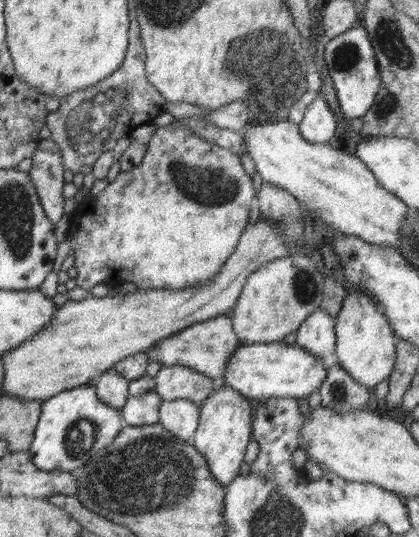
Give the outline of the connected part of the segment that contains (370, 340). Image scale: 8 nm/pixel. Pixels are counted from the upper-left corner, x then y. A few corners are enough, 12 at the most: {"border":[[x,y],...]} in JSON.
{"border":[[349,288],[334,360],[369,390],[389,380],[395,335],[375,299]]}

